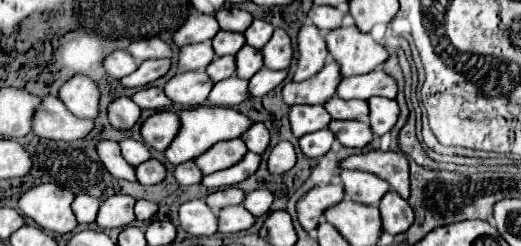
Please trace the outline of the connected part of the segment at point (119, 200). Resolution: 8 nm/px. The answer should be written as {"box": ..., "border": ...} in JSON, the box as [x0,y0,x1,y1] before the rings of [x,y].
{"box":[97,195,135,229],"border":[[[111,195],[101,203],[99,215],[97,215],[97,225],[103,229],[113,229],[113,227],[129,227],[135,221],[133,215],[133,203],[135,199],[131,195]]]}

